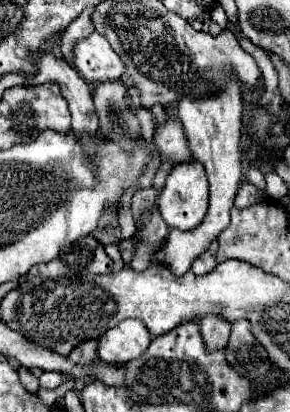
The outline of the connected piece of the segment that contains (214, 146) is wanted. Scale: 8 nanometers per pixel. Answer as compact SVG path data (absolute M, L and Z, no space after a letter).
M229 80L223 88L221 94L215 98L201 98L201 100L191 100L191 98L181 98L177 114L181 118L185 136L189 140L189 150L191 156L197 158L207 172L209 178L209 210L203 218L203 222L189 232L181 230L171 230L163 248L157 252L157 262L163 266L169 266L171 272L177 276L183 276L195 258L203 254L209 244L229 226L229 212L233 208L233 198L241 182L241 114L243 114L243 100L241 100L241 86L235 80Z

